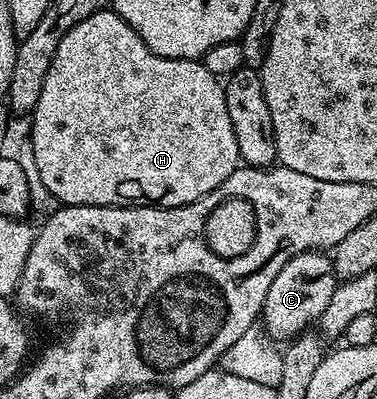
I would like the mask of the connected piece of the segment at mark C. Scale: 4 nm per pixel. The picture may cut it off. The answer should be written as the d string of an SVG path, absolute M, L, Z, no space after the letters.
M307 250L304 254L293 256L293 260L289 260L281 272L277 272L273 284L269 284L261 315L261 326L263 322L262 329L268 339L276 338L279 344L283 344L318 323L337 285L332 259L325 255L318 250Z

